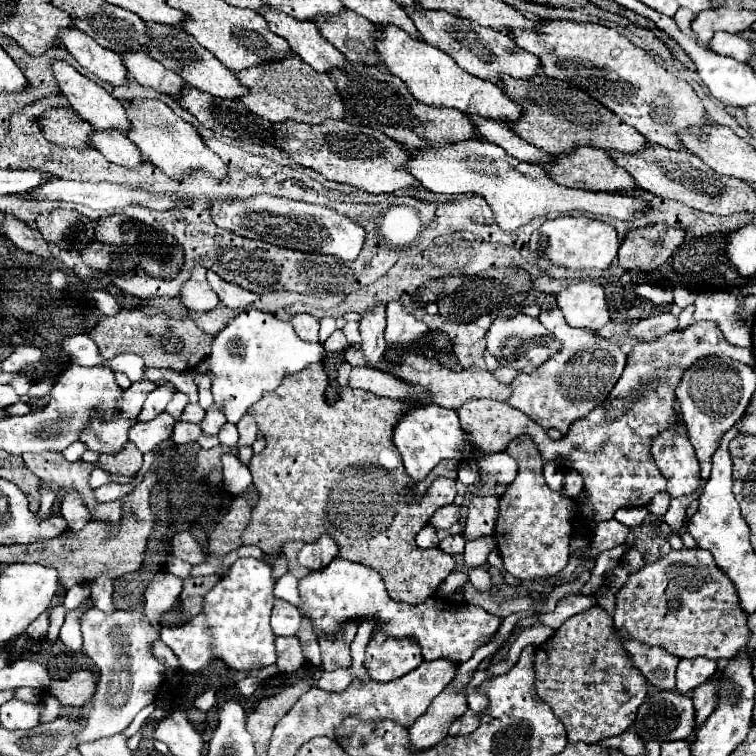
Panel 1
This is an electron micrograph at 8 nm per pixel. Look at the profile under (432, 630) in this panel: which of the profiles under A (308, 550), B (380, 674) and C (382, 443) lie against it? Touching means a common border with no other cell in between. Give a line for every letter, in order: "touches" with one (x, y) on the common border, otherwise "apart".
A: touches (326, 566)
B: touches (402, 638)
C: touches (383, 582)

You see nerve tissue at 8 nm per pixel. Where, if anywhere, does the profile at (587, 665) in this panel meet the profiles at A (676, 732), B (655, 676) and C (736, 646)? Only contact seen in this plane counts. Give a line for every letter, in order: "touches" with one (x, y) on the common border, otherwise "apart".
A: touches (638, 708)
B: touches (632, 660)
C: touches (614, 624)

